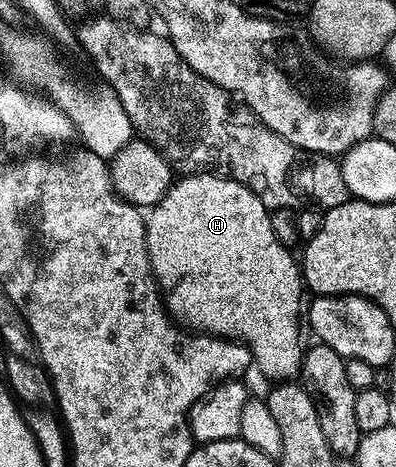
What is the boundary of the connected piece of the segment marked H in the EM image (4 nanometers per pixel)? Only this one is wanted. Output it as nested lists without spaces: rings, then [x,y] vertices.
[[[204,171],[180,176],[172,184],[171,190],[158,203],[150,206],[149,212],[145,217],[145,224],[147,227],[147,250],[151,260],[151,269],[155,273],[156,281],[159,282],[159,288],[162,296],[165,298],[167,311],[176,322],[182,323],[195,331],[222,335],[228,339],[238,339],[250,345],[254,368],[256,370],[259,368],[267,377],[295,379],[300,376],[303,368],[303,354],[305,352],[305,345],[299,342],[299,321],[301,325],[301,306],[304,304],[303,293],[305,294],[301,265],[297,260],[296,254],[294,257],[291,254],[292,250],[280,243],[277,235],[273,235],[273,223],[271,222],[271,214],[267,205],[261,203],[261,199],[248,185],[244,185],[243,182],[237,181],[233,177],[220,175],[215,171]]]

